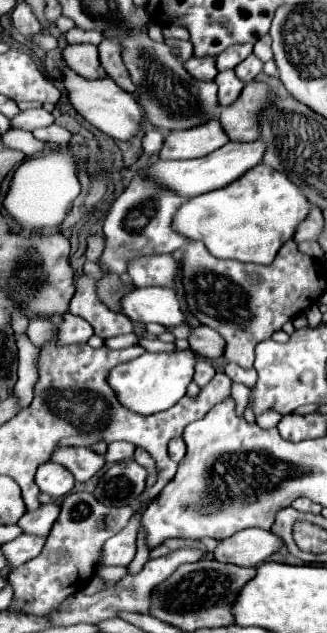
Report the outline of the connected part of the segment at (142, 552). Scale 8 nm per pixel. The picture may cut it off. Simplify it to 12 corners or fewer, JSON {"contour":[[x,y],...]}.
{"contour":[[140,521],[137,552],[128,573],[137,574],[149,560],[146,533]]}

